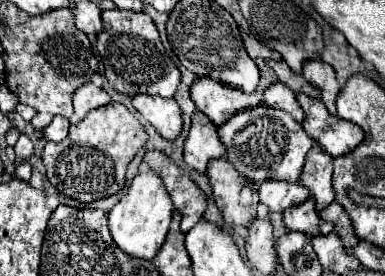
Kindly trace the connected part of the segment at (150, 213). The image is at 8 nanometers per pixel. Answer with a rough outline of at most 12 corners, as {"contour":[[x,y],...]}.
{"contour":[[139,172],[109,212],[129,256],[153,260],[173,202],[159,174]]}

